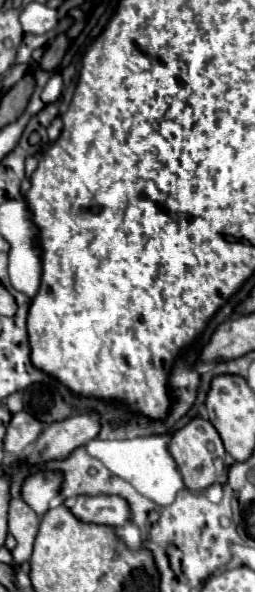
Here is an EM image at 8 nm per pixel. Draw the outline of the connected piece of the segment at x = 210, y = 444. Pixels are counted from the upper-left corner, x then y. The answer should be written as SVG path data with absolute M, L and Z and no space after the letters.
M195 416L189 424L185 424L183 428L173 432L171 442L169 442L169 450L171 450L171 454L173 454L173 458L179 466L183 482L189 490L205 490L213 482L221 482L221 484L225 482L225 480L221 480L223 476L217 474L217 468L215 468L215 460L223 452L221 448L223 448L221 438L219 438L217 430L213 428L213 424L207 418Z

